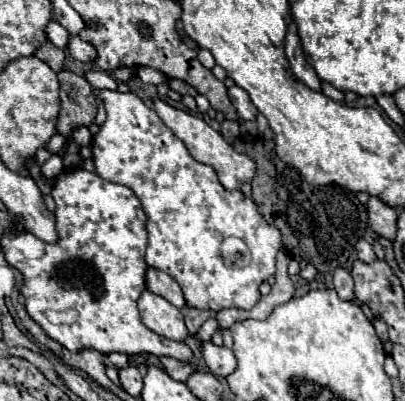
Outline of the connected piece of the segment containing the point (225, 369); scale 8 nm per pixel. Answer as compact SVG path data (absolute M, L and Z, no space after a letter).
M212 342L202 344L202 356L214 376L230 376L236 368L236 358L234 352L228 350L226 346L214 346Z

